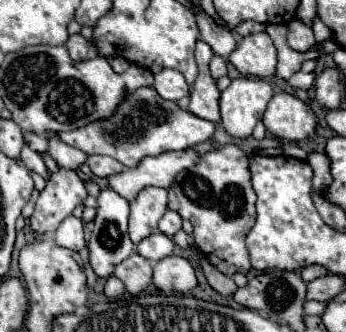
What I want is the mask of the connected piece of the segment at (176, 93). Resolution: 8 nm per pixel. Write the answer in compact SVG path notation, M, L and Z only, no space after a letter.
M164 69L156 73L154 89L160 93L160 97L170 101L180 101L180 103L186 101L186 97L190 95L190 85L186 83L184 75L176 69Z

